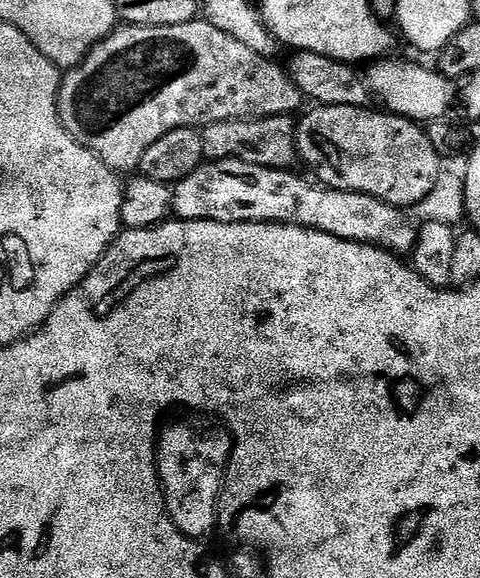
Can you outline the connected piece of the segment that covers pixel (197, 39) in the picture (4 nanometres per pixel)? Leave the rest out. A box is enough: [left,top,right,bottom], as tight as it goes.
[58,19,306,175]

